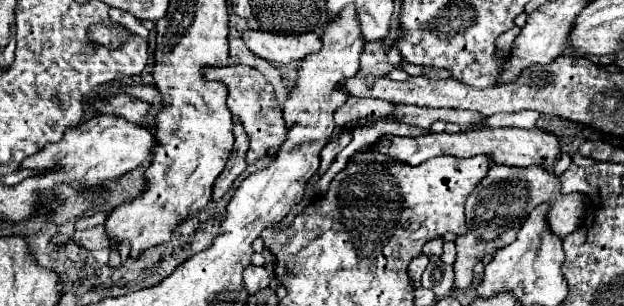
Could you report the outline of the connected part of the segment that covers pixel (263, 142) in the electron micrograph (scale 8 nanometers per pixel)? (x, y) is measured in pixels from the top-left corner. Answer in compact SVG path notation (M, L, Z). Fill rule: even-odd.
M228 65L228 67L206 67L204 75L206 79L222 81L228 87L228 107L234 115L238 115L250 139L250 149L246 155L248 165L264 157L272 147L280 147L286 141L288 125L282 117L284 113L282 109L274 109L274 103L276 103L274 89L260 71L256 71L254 67L246 67L246 65Z

